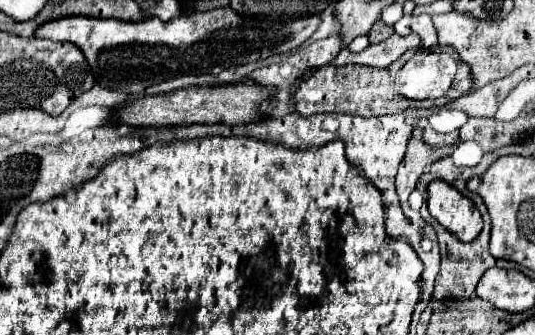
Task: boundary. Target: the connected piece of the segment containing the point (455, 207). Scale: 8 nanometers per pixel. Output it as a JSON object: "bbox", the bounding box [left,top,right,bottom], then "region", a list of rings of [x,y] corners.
{"bbox":[428,181,482,243],"region":[[[432,181],[428,185],[428,211],[446,227],[456,239],[470,243],[482,231],[482,217],[476,205],[446,181]]]}

